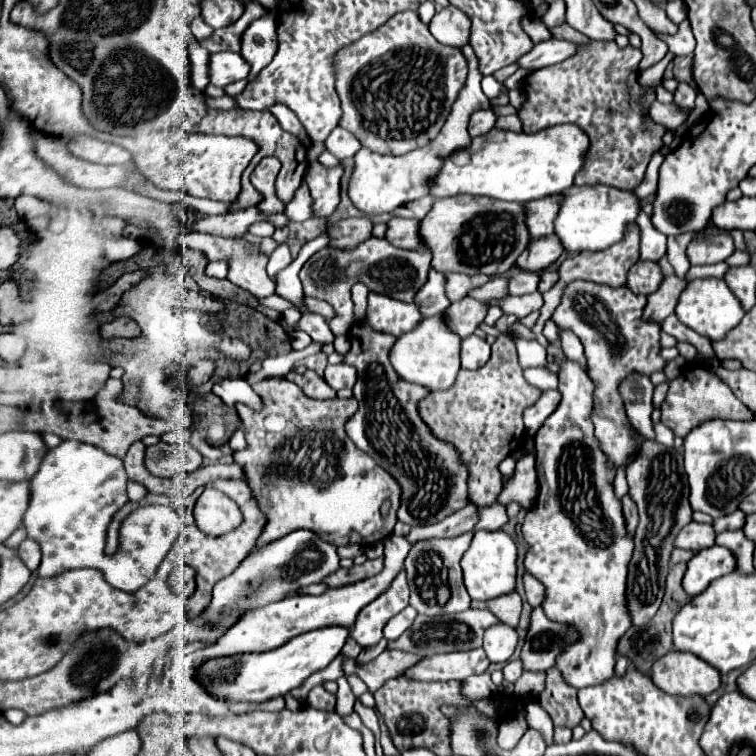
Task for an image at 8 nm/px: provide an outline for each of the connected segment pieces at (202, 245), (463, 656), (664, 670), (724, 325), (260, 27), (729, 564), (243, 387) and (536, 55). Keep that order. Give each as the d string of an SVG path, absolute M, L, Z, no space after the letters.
M193 232L193 250L199 250L209 258L209 260L219 260L219 258L229 258L229 276L227 280L233 282L235 286L255 294L255 296L269 296L275 292L275 282L269 278L265 266L267 266L267 254L257 252L251 248L243 238L223 238L223 236L213 236L213 234Z
M483 648L467 650L467 652L449 652L435 654L413 666L405 672L405 676L413 680L465 680L473 674L483 674L489 668L489 660Z
M673 650L659 658L653 664L651 678L661 690L677 696L707 696L721 686L721 672L717 668L683 650Z
M699 278L699 280L691 280L689 286L685 288L685 292L681 294L679 304L675 308L675 314L685 326L695 330L697 334L701 334L709 340L721 340L727 336L729 330L733 330L741 322L741 318L745 316L745 310L741 306L741 302L729 290L725 280L721 280L721 278Z
M267 12L265 16L253 20L249 28L241 36L241 56L251 66L251 78L261 70L261 66L267 66L273 60L273 54L277 52L277 34L275 34L277 22L275 14Z
M711 546L707 550L701 550L687 564L687 572L683 578L685 592L689 596L701 594L713 580L733 572L735 566L737 566L735 556L723 546Z
M225 378L213 386L212 392L229 406L235 406L235 402L245 402L247 406L261 408L261 400L245 378Z
M551 38L545 42L539 42L533 46L533 50L525 56L519 58L519 66L525 70L537 70L537 68L545 68L545 66L553 66L559 64L571 56L575 56L577 52L577 44L569 42L569 40L559 40L559 38Z

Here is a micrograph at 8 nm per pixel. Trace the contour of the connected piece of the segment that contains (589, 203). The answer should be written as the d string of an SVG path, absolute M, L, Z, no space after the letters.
M571 186L563 192L565 202L555 222L555 234L561 238L565 250L605 250L619 242L629 224L635 224L641 212L641 200L631 190L619 190L613 186Z

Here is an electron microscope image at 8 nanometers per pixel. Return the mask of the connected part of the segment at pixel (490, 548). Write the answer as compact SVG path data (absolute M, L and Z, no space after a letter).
M479 530L475 532L473 542L461 560L461 568L467 592L473 600L491 600L509 594L515 590L515 580L517 580L517 546L513 538L503 530L495 532Z

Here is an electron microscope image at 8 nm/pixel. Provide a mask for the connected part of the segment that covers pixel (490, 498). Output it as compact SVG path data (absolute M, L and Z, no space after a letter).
M499 336L491 346L491 358L475 372L459 370L455 384L449 390L433 390L419 404L419 416L429 426L433 436L449 442L459 452L461 464L467 466L467 498L475 506L493 506L503 488L499 462L513 454L523 444L525 426L523 410L533 406L541 390L527 384L523 368L517 360L517 350L511 338Z

